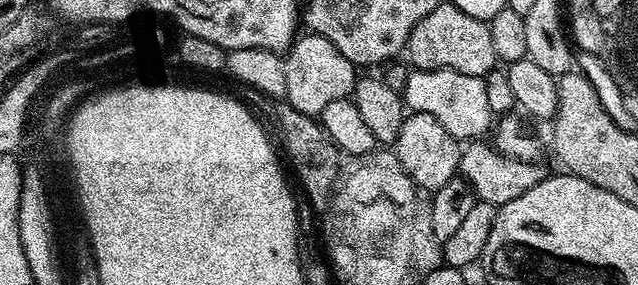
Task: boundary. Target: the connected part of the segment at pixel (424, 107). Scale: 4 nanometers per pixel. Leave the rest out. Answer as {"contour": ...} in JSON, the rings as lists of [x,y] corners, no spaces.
{"contour":[[[451,68],[410,69],[405,75],[403,101],[406,111],[435,116],[435,120],[439,120],[439,124],[443,124],[443,128],[447,128],[447,132],[451,132],[451,136],[458,140],[484,139],[495,122],[487,101],[485,79],[467,76],[467,72],[455,72]]]}

